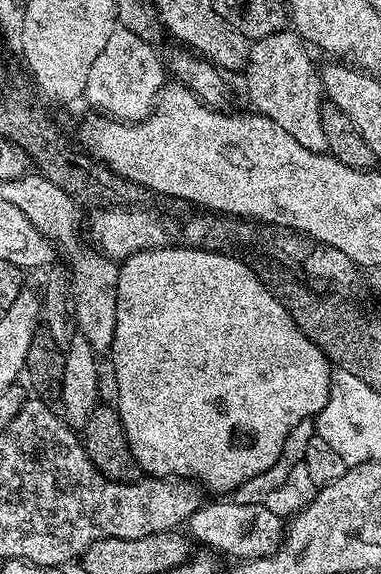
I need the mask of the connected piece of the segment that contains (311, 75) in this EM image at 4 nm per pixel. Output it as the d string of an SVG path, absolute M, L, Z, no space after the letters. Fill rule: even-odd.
M281 27L265 36L258 36L258 41L250 44L249 59L243 70L245 81L249 84L249 97L257 108L254 110L260 116L279 123L279 127L283 127L295 143L303 143L303 147L323 153L328 150L329 144L325 124L321 122L323 90L319 69L309 58L306 42L296 32L286 29Z

